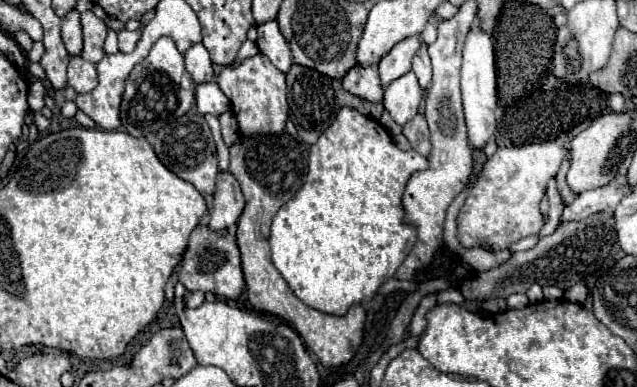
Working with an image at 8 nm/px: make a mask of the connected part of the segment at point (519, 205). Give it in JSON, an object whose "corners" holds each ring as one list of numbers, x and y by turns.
{"corners":[[565,134,555,140,529,143,521,147,501,147,485,163,477,183,471,187,457,215,457,239,465,249,477,247,487,251,509,249,523,237,539,235,545,219,541,213,541,199,549,179,557,175,559,165,571,159,571,151,564,144]]}

